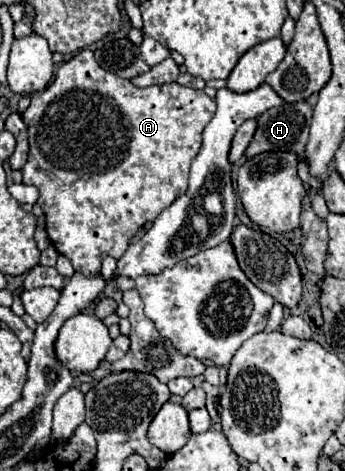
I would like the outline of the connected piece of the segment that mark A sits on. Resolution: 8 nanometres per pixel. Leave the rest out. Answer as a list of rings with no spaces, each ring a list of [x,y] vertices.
[[[82,49],[78,51],[70,61],[62,63],[62,67],[58,69],[54,81],[40,93],[32,95],[32,103],[30,107],[22,113],[22,119],[28,127],[28,141],[30,141],[30,155],[26,165],[22,167],[22,175],[24,175],[24,183],[26,185],[34,185],[40,191],[40,207],[44,209],[46,215],[46,233],[52,241],[52,245],[56,247],[56,251],[64,257],[70,259],[70,263],[74,265],[74,269],[78,273],[82,273],[84,277],[94,277],[100,273],[100,263],[104,257],[114,257],[120,259],[130,243],[130,239],[146,225],[152,223],[158,213],[162,209],[166,209],[176,197],[184,195],[188,189],[188,171],[190,171],[190,163],[196,157],[200,145],[202,145],[202,131],[206,127],[206,123],[214,117],[216,111],[216,101],[210,99],[204,91],[196,91],[178,83],[168,83],[168,85],[152,85],[146,89],[134,87],[128,79],[116,77],[114,73],[104,71],[96,59],[94,53],[90,49]]]

